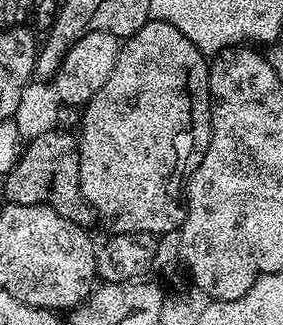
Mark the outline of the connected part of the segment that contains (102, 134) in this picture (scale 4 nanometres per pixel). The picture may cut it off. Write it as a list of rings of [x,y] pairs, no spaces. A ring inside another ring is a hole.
[[[151,20],[144,24],[144,28],[140,28],[140,32],[121,43],[112,76],[108,76],[104,88],[100,88],[100,92],[96,92],[96,96],[92,96],[92,100],[86,102],[81,111],[82,131],[77,131],[76,134],[80,156],[80,192],[84,192],[84,200],[88,200],[100,226],[102,222],[103,228],[108,230],[106,232],[111,235],[144,232],[163,236],[162,234],[170,233],[173,235],[182,229],[186,219],[184,187],[192,167],[202,163],[202,157],[210,143],[210,104],[210,62],[207,55],[202,54],[200,48],[196,48],[196,44],[192,44],[192,40],[184,36],[184,32],[180,32],[180,28],[167,22]]]

